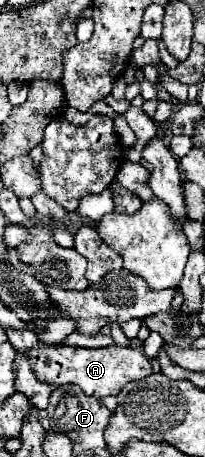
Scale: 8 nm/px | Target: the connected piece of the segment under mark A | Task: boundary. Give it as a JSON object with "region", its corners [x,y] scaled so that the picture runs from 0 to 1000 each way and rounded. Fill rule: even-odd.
{"region":[[[180,755],[141,772],[151,803],[171,821],[200,834],[229,834],[249,851],[327,838],[376,838],[424,864],[463,873],[502,873],[522,864],[571,864],[580,851],[620,834],[698,829],[746,816],[727,786],[707,772],[668,759],[580,759],[580,755],[532,755],[532,759],[483,759],[483,764],[395,764],[395,759],[327,759],[327,755]]]}

